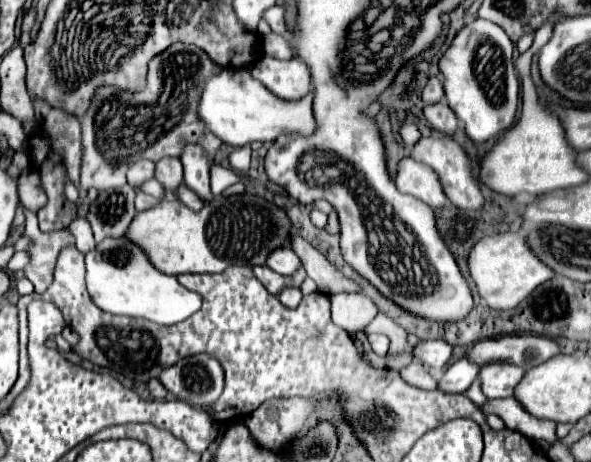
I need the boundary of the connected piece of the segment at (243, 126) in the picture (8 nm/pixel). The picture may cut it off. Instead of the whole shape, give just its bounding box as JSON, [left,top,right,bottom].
[199,68,317,146]

